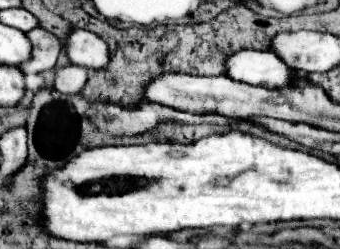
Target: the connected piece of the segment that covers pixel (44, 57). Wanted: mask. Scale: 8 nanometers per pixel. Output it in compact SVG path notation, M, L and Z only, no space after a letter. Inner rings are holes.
M43 27L29 31L27 37L33 43L33 59L23 63L21 71L27 75L27 73L39 73L39 71L55 67L59 51L63 47L61 39L49 31L43 31Z

